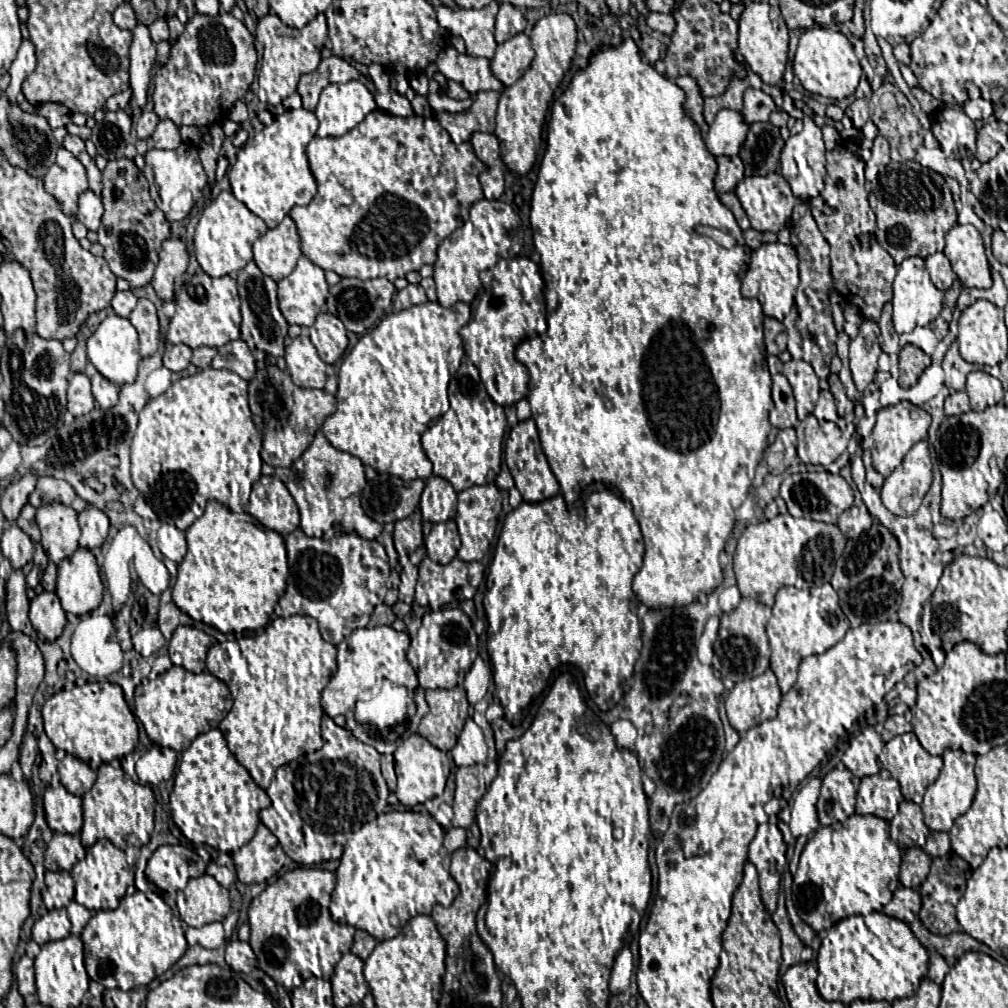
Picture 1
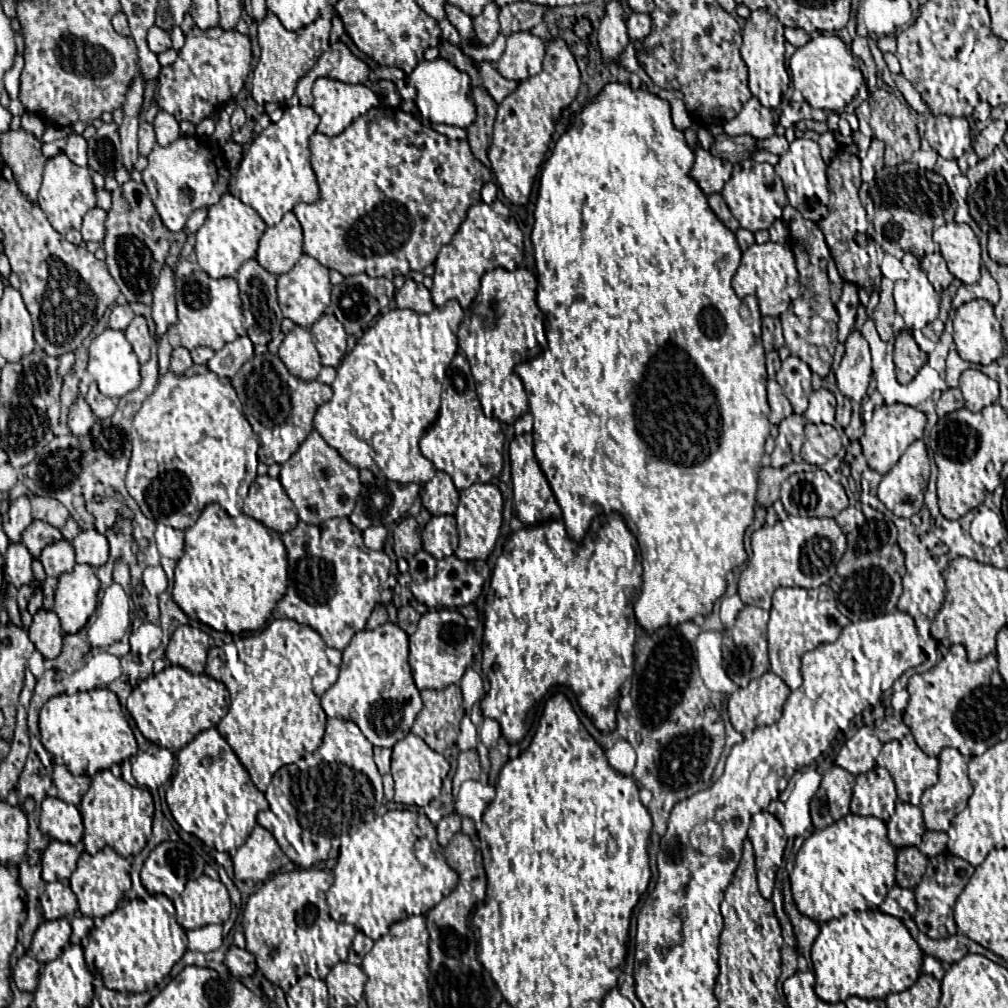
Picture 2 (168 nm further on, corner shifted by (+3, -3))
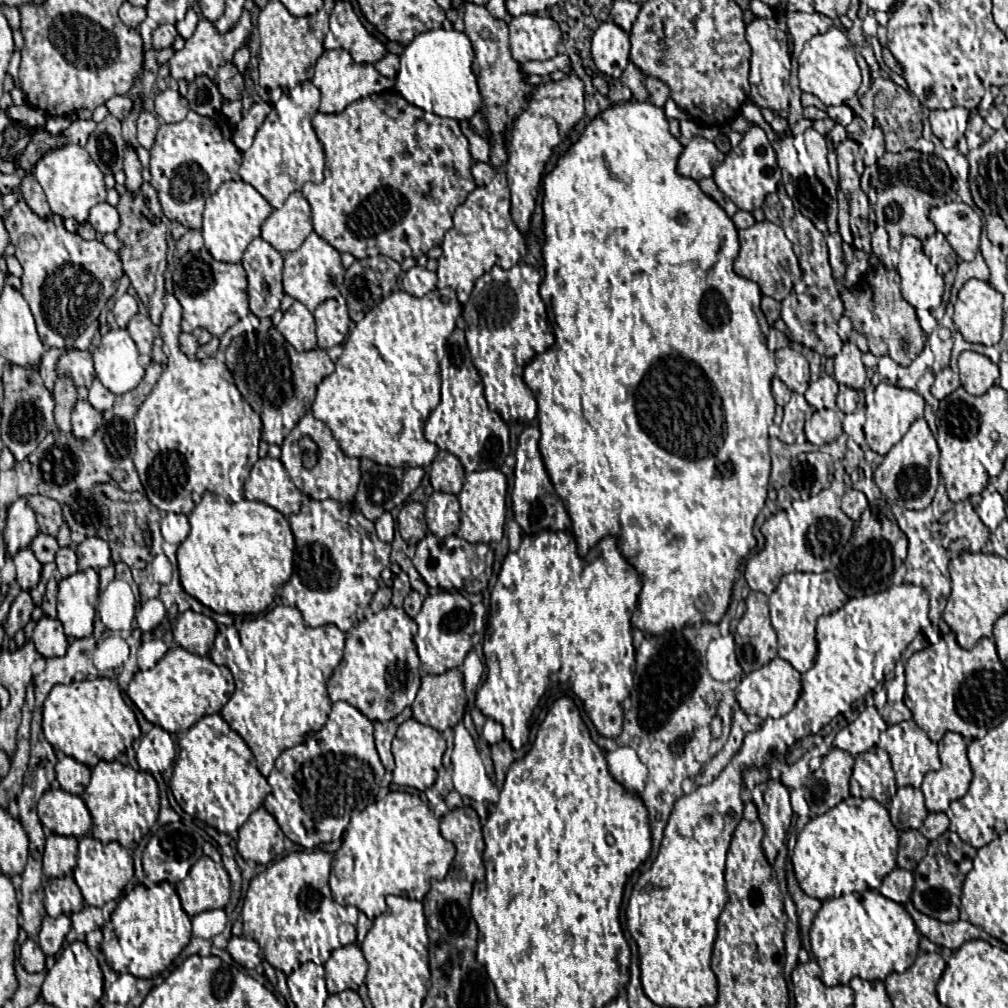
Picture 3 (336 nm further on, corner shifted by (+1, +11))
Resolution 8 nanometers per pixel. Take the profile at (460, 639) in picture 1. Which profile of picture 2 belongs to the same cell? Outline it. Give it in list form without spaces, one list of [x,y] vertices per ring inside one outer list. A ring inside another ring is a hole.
[[[429,610],[421,616],[419,628],[413,636],[409,636],[411,652],[409,664],[419,690],[425,688],[447,688],[451,684],[459,684],[463,672],[473,662],[473,634],[467,626],[467,620],[457,610]]]

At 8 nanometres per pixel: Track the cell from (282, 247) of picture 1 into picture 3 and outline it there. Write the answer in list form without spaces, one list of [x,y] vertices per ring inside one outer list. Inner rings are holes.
[[[293,192],[285,204],[269,214],[261,226],[261,238],[281,254],[297,250],[313,230],[311,208],[301,192]]]

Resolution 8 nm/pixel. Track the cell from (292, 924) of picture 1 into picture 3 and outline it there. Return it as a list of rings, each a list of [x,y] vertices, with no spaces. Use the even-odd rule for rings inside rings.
[[[323,850],[291,852],[257,874],[247,888],[241,910],[243,936],[253,938],[263,948],[267,962],[285,974],[307,960],[323,965],[333,950],[356,941],[359,910],[333,902],[327,882],[331,860],[333,856]]]

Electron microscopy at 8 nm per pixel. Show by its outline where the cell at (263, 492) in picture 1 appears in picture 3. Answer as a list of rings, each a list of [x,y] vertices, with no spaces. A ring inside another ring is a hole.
[[[267,456],[259,458],[251,468],[245,482],[245,498],[265,502],[283,516],[291,516],[299,512],[303,494],[295,488],[281,460]]]

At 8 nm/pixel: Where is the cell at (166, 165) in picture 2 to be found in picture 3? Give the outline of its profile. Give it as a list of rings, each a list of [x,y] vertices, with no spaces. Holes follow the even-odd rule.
[[[189,112],[185,120],[159,126],[151,154],[151,186],[157,190],[163,214],[187,226],[189,230],[201,228],[201,214],[207,196],[215,194],[217,188],[227,180],[239,180],[241,152],[233,144],[231,126],[223,116],[199,116]]]

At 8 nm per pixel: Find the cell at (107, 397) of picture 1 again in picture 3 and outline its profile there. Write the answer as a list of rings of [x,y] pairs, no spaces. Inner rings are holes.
[[[93,380],[91,388],[89,388],[89,404],[99,410],[99,412],[105,412],[107,408],[113,406],[113,400],[115,400],[115,394],[109,392],[99,380]]]

